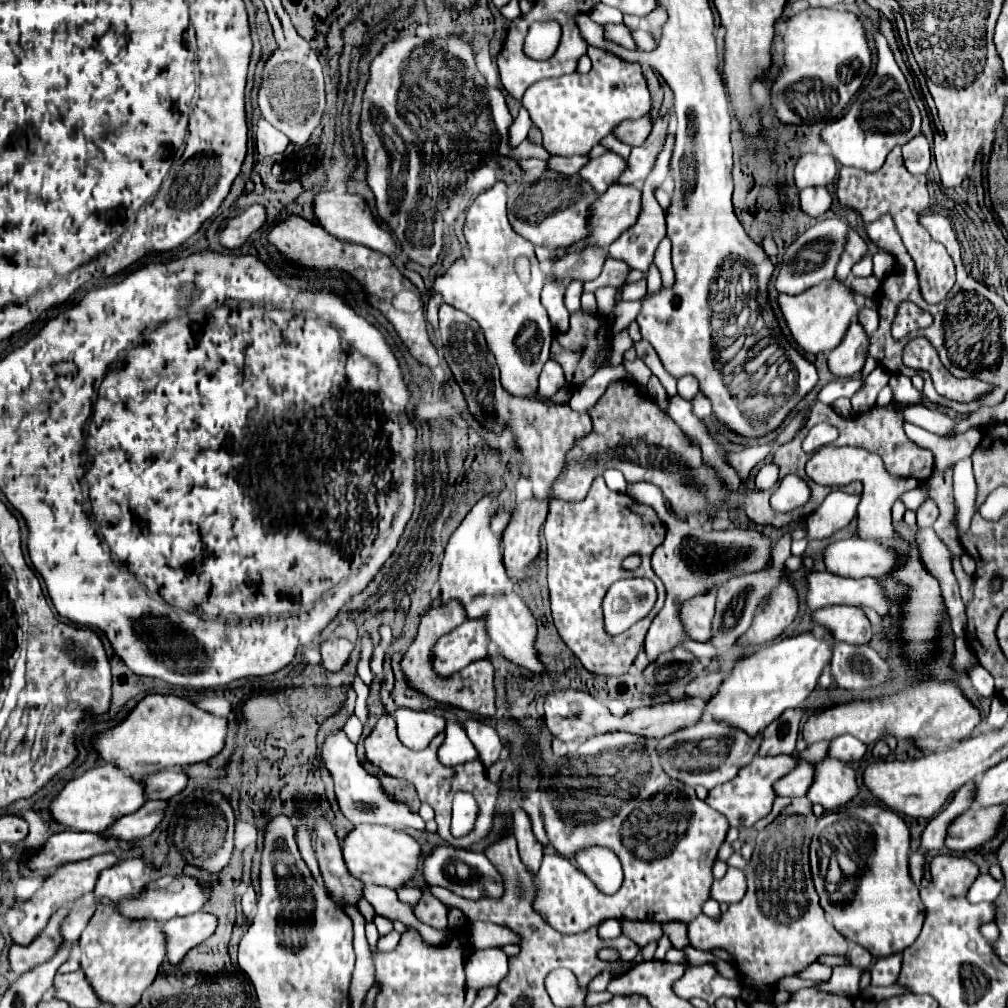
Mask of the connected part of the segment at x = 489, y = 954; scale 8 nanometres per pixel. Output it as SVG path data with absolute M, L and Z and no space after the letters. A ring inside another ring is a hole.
M500 948L476 950L464 962L466 986L474 988L474 990L496 986L500 982L500 978L508 973L508 958ZM490 974L496 976L496 978L476 978L476 976L490 976Z

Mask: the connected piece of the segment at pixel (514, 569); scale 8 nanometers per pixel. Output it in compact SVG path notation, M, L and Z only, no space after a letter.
M528 498L518 502L504 532L504 566L512 582L526 580L526 568L540 554L540 526L548 514L548 502Z

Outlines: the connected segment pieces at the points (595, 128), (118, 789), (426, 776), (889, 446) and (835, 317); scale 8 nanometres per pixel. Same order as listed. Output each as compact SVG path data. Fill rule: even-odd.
M594 46L588 48L588 56L592 58L592 70L588 74L576 72L572 78L560 76L560 78L540 80L540 82L532 84L522 98L522 106L530 112L532 122L542 130L544 148L550 154L556 154L556 156L588 154L592 150L592 146L596 146L604 136L608 136L620 122L636 120L636 118L648 114L648 110L652 108L648 84L646 84L646 78L642 76L638 62L624 62L618 56L614 56L606 50L594 48Z
M104 764L88 770L80 778L70 780L60 792L60 796L52 802L52 806L60 824L80 832L104 832L106 826L112 826L118 818L140 810L144 802L146 794L142 780L124 774L118 766Z
M382 716L376 724L376 728L372 730L372 734L388 734L386 738L382 736L370 736L366 740L366 754L370 756L372 762L376 762L380 768L384 768L384 772L388 774L394 774L394 776L402 776L406 780L410 780L418 794L420 794L420 800L430 804L436 812L436 824L438 824L438 834L444 842L448 842L450 846L456 846L456 848L468 848L480 840L484 840L492 826L494 826L494 818L496 818L496 802L498 802L498 794L500 794L500 788L488 780L486 776L486 768L484 764L480 762L466 762L466 764L456 764L456 766L444 766L440 764L438 760L438 748L442 746L444 742L444 732L440 732L430 744L428 748L420 750L420 752L414 752L414 750L408 750L396 736L396 722L388 716ZM458 790L464 790L464 792L474 792L476 796L476 802L480 806L480 818L476 822L476 828L464 836L464 838L454 838L450 834L450 814L452 814L452 796L454 792Z
M816 402L808 422L830 422L834 416L834 426L840 430L840 436L836 440L836 446L858 446L864 450L872 450L884 460L884 468L894 476L914 476L916 480L926 480L934 472L934 456L932 452L916 446L900 426L900 412L898 406L888 404L884 408L872 408L864 414L856 414L852 418L842 418L832 406Z
M832 278L828 282L820 282L796 296L790 294L780 294L780 310L790 326L790 332L794 336L794 340L800 344L800 348L804 348L810 354L828 354L830 350L834 350L850 322L858 316L860 306L854 300L854 290L850 286L846 286L842 280Z

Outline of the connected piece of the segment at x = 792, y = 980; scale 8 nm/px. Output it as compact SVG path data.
M785 977L778 981L776 984L776 990L788 990L789 992L796 992L801 988L809 988L821 982L810 982L810 980L802 980L798 977Z

